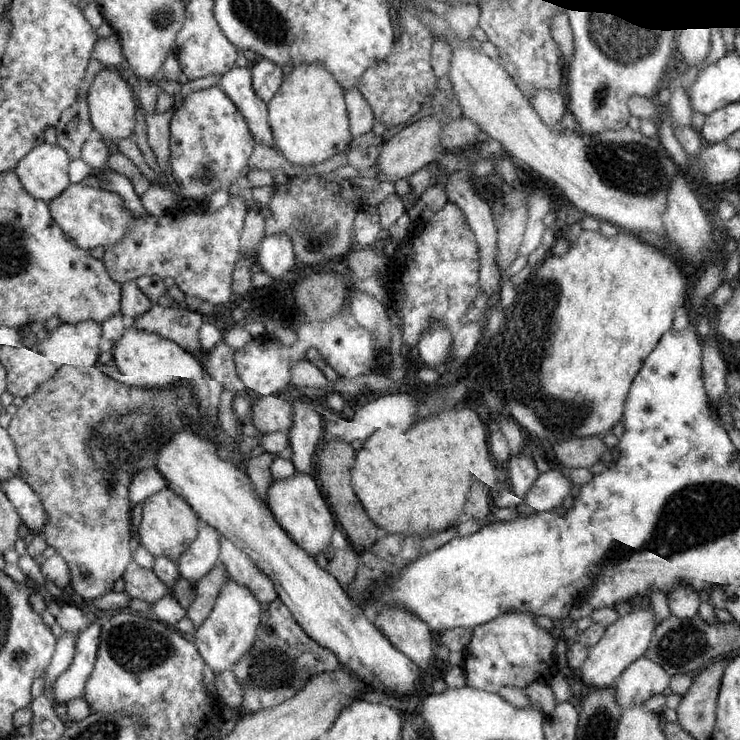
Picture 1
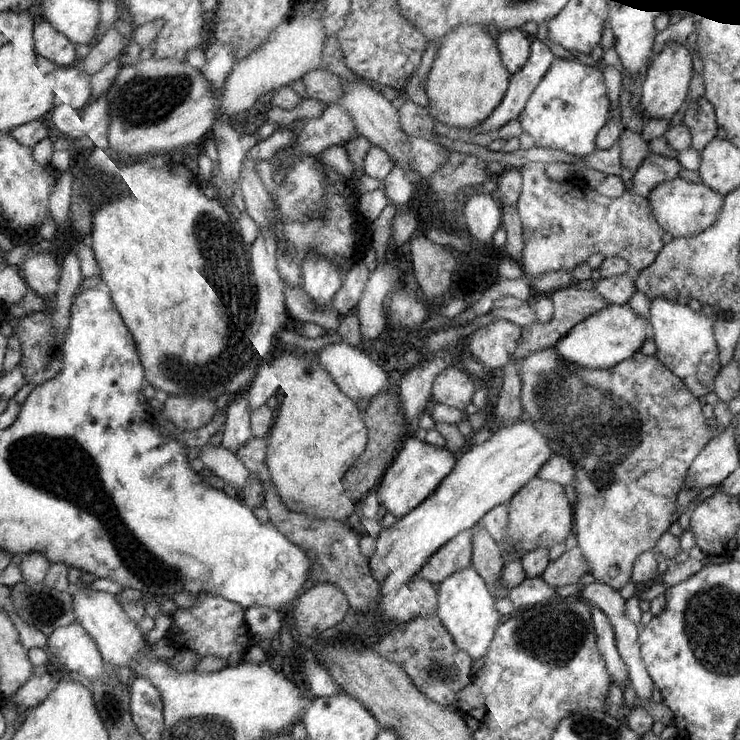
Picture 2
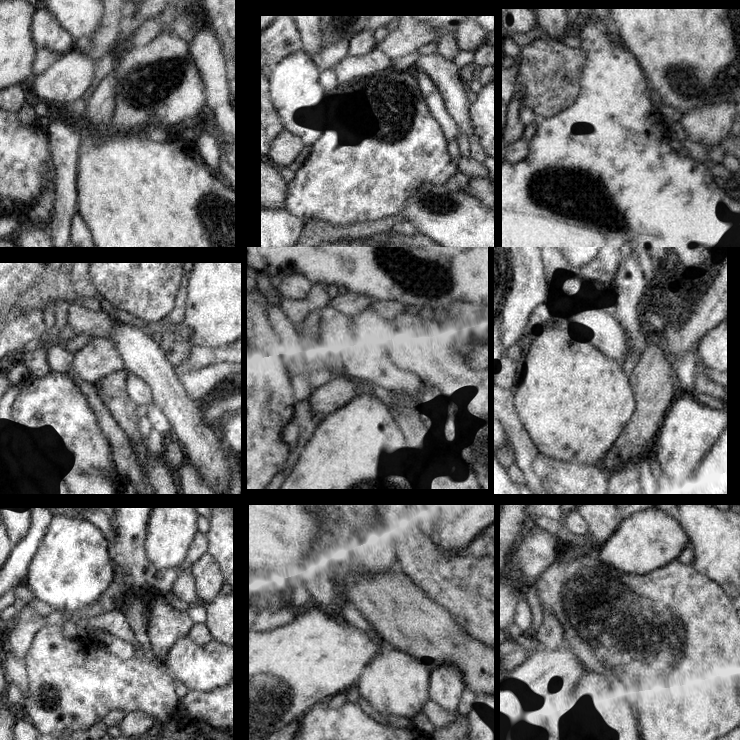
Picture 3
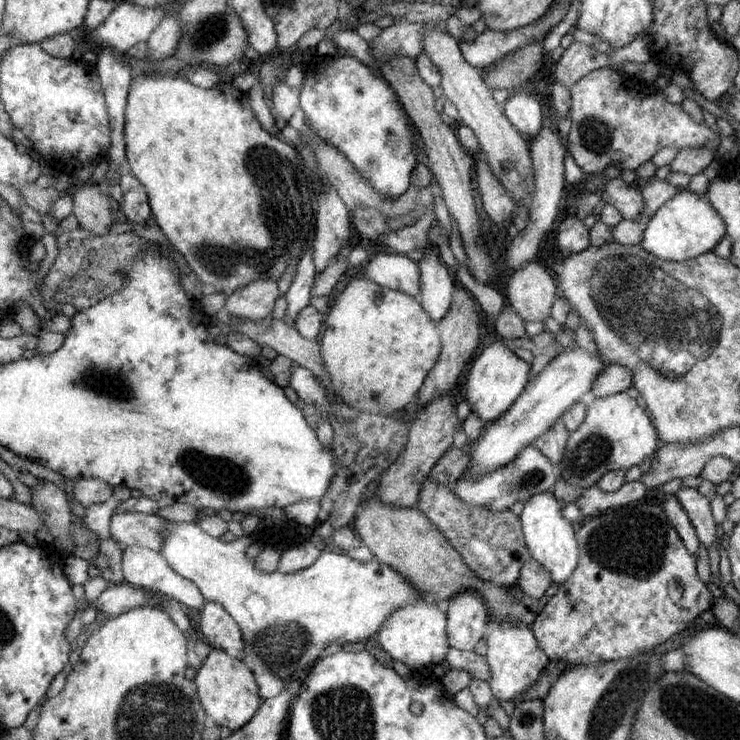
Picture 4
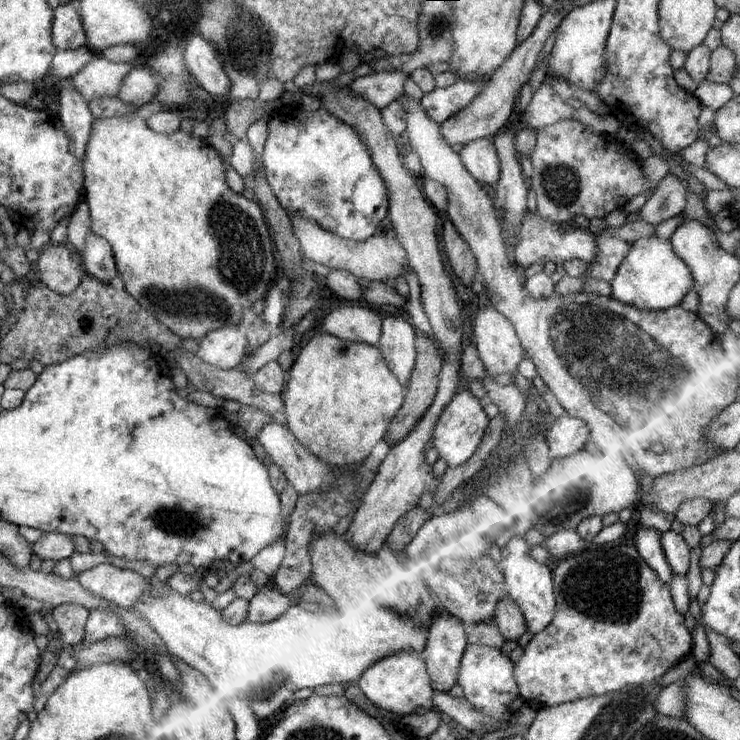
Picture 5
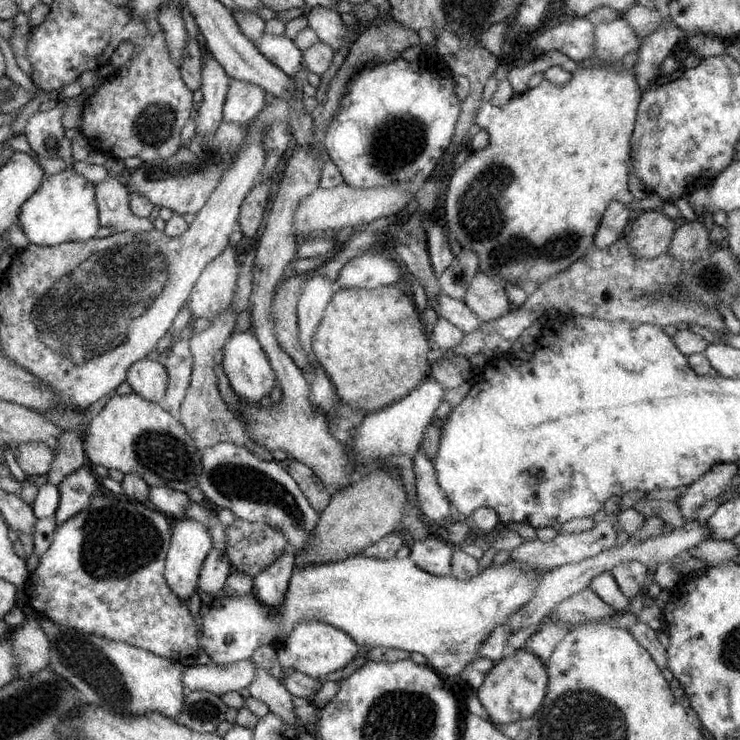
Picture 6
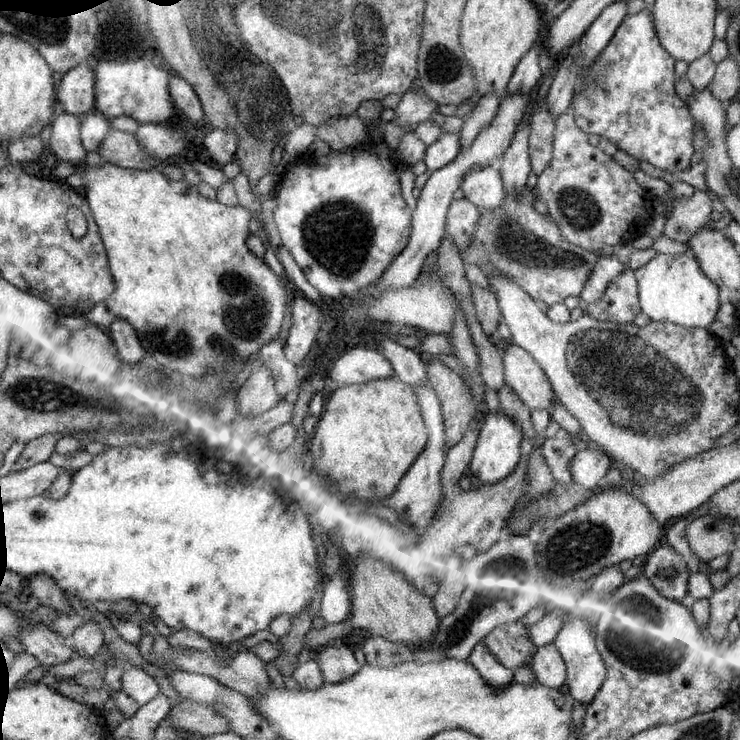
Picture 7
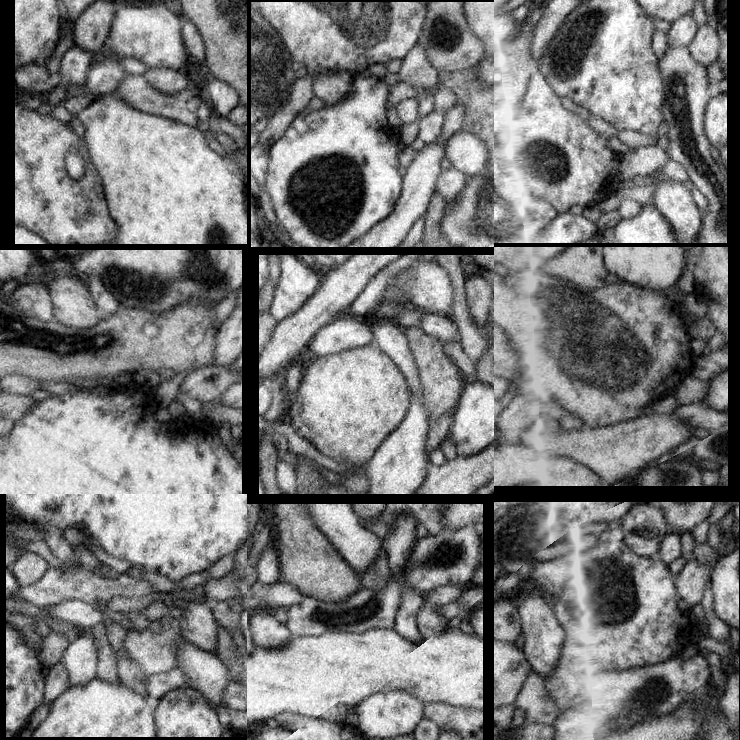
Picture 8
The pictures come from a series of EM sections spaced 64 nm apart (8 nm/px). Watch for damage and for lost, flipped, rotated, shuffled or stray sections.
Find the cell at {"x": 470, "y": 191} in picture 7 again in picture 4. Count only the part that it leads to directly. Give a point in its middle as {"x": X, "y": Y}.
{"x": 523, "y": 109}

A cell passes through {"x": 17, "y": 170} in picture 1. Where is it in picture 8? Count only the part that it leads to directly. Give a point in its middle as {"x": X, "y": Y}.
{"x": 722, "y": 120}

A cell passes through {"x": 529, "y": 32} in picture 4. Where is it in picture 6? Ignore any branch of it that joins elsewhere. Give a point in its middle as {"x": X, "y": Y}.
{"x": 284, "y": 55}

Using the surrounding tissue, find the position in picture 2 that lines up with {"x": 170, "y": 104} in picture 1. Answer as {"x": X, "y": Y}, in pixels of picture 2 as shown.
{"x": 605, "y": 86}

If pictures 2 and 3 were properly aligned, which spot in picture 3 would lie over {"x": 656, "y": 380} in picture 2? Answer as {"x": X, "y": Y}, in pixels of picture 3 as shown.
{"x": 692, "y": 587}

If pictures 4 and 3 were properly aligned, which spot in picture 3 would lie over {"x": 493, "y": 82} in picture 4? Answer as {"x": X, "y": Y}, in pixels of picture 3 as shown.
{"x": 201, "y": 394}

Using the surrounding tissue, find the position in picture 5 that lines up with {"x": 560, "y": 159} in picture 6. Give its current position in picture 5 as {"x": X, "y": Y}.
{"x": 158, "y": 203}

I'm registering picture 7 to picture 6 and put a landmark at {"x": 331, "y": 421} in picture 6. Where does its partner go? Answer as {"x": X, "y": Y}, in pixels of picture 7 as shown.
{"x": 413, "y": 516}

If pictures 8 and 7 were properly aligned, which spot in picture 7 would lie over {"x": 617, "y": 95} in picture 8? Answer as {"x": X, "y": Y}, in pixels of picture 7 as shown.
{"x": 642, "y": 132}

